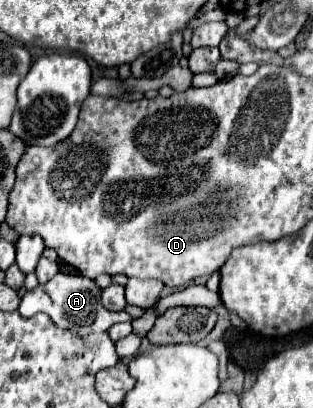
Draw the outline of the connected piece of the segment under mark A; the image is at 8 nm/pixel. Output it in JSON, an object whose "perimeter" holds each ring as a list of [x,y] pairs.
{"perimeter":[[[57,273],[51,281],[37,285],[33,291],[27,291],[21,299],[19,313],[25,319],[29,319],[37,313],[45,313],[53,319],[53,323],[57,327],[77,331],[81,335],[89,335],[93,331],[109,331],[115,323],[121,323],[121,321],[129,321],[129,323],[135,321],[135,317],[131,317],[125,311],[113,313],[103,307],[101,305],[101,289],[95,285],[93,279],[83,277],[83,275],[65,275],[65,273]]]}

